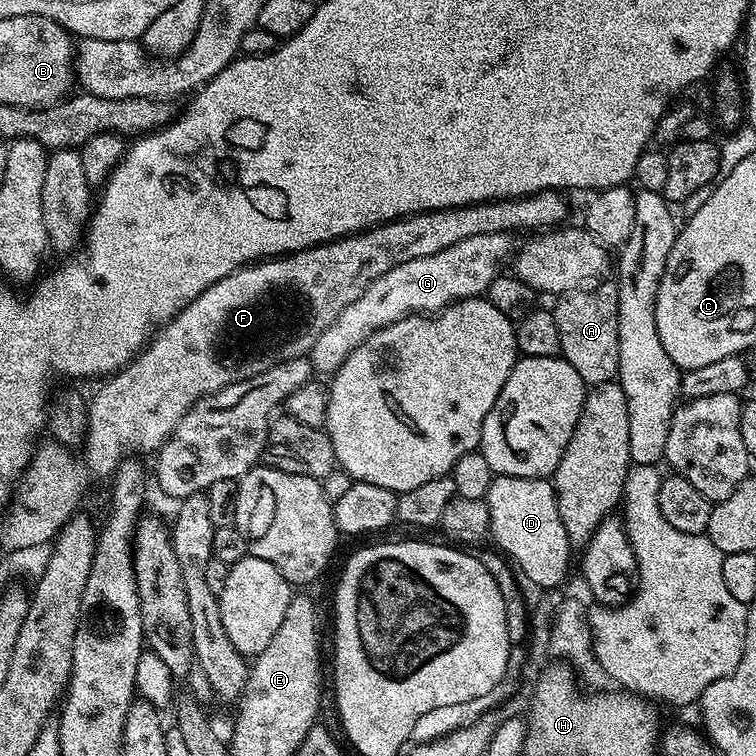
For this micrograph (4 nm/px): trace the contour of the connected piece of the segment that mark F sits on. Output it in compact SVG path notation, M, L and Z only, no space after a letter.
M545 190L536 192L533 196L518 196L515 198L505 198L502 200L485 200L479 204L468 204L464 208L440 208L437 212L418 212L414 216L406 216L389 221L387 224L377 224L375 228L369 228L366 232L358 232L354 236L341 236L337 239L327 241L323 244L315 244L313 248L304 248L301 252L293 252L279 258L268 258L263 262L253 263L251 266L245 266L237 271L231 272L226 278L222 278L217 284L212 284L199 298L192 300L177 312L167 324L163 325L151 337L150 343L137 355L136 359L126 368L120 369L119 372L107 377L104 384L92 398L87 401L88 424L86 431L83 433L84 439L84 464L96 476L111 477L116 471L118 457L121 455L120 448L141 448L149 454L155 453L171 436L172 431L176 429L177 422L182 419L199 400L204 399L212 393L222 390L239 380L249 380L266 370L270 370L279 364L285 364L290 358L299 356L308 356L311 353L314 342L342 314L350 302L354 302L360 295L372 285L382 274L394 270L394 266L402 266L402 262L410 262L414 258L426 258L430 254L438 254L446 250L446 246L454 246L454 242L462 242L462 238L474 238L474 234L496 234L498 232L507 232L516 234L519 228L536 228L532 230L552 230L557 226L563 225L568 216L568 204L564 201L565 193L560 190Z

